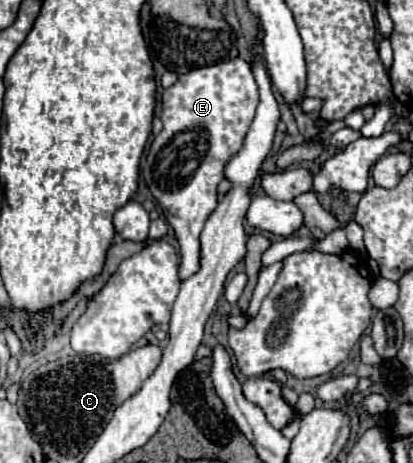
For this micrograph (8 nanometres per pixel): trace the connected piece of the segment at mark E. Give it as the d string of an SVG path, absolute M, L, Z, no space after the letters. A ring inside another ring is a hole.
M236 57L228 63L192 69L162 93L162 131L154 137L142 175L180 243L180 281L198 273L200 231L218 205L216 187L224 179L224 165L242 147L258 105L258 85L250 63Z

